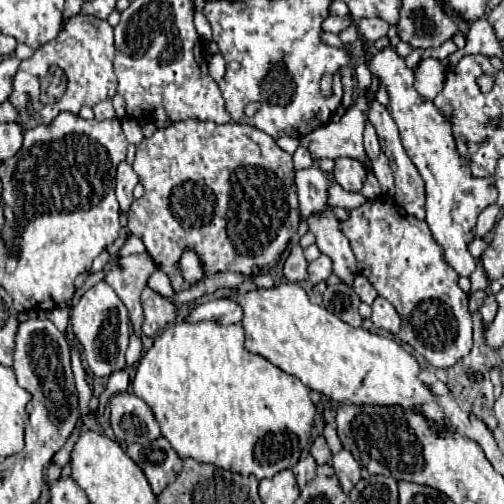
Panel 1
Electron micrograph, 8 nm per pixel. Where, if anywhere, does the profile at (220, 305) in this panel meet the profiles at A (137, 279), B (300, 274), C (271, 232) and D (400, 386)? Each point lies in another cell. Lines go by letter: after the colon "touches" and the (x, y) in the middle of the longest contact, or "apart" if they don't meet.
A: apart
B: apart
C: apart
D: touches (239, 307)

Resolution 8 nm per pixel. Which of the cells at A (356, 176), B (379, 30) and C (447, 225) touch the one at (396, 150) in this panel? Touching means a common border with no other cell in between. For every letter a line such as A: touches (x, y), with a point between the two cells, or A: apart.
A: apart
B: apart
C: touches (410, 159)

